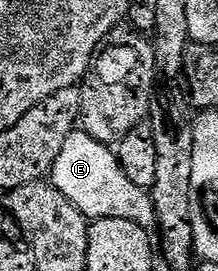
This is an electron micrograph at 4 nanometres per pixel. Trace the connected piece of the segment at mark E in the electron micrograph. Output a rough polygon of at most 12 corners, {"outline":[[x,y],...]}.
{"outline":[[73,130],[50,182],[89,221],[156,224],[109,145]]}

